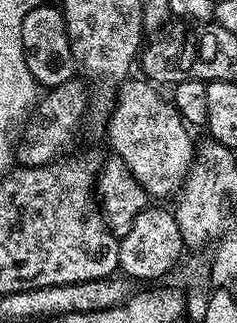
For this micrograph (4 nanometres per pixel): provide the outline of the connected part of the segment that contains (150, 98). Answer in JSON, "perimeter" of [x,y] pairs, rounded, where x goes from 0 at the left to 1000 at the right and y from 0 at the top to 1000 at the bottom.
{"perimeter":[[[549,235],[489,269],[494,319],[460,353],[460,452],[536,508],[633,616],[696,619],[679,613],[726,616],[759,591],[797,542],[823,437],[726,313],[662,279],[650,257],[595,235]]]}

